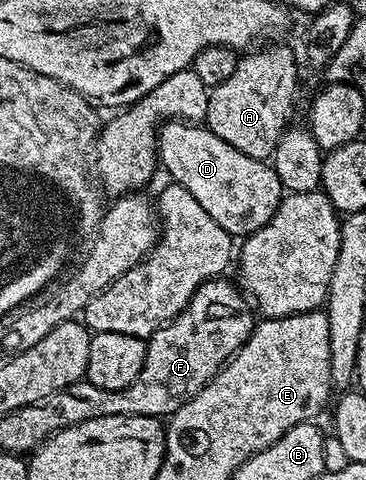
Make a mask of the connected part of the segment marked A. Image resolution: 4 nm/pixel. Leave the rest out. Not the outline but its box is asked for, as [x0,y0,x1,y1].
[204,45,297,160]

